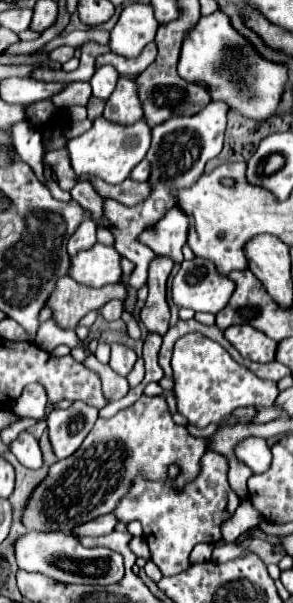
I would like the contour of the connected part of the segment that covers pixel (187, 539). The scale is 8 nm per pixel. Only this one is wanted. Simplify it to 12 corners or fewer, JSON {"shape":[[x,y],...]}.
{"shape":[[208,450],[176,494],[138,480],[114,514],[140,520],[164,576],[220,540],[240,498],[228,460]]}

